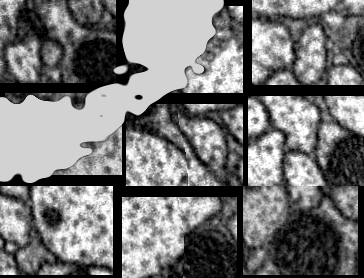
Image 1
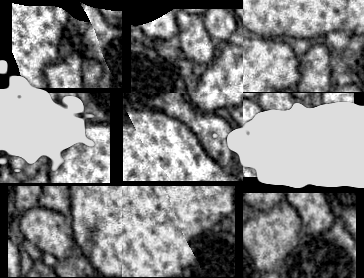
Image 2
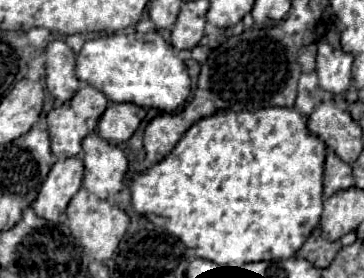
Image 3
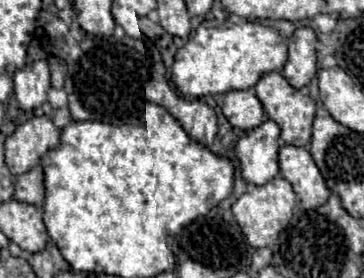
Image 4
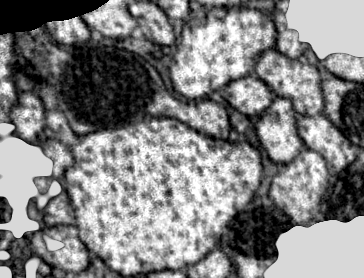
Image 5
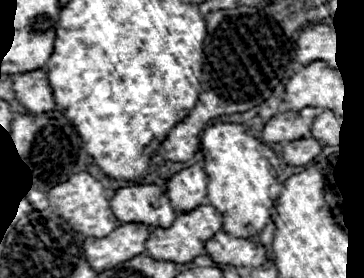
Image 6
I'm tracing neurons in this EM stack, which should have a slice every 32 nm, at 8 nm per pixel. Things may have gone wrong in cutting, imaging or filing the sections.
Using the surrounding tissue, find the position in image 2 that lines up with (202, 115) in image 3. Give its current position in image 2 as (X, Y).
(175, 114)

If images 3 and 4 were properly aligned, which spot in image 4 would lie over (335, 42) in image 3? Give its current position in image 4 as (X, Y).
(30, 55)

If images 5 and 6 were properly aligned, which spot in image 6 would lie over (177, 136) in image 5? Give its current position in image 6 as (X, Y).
(174, 107)

